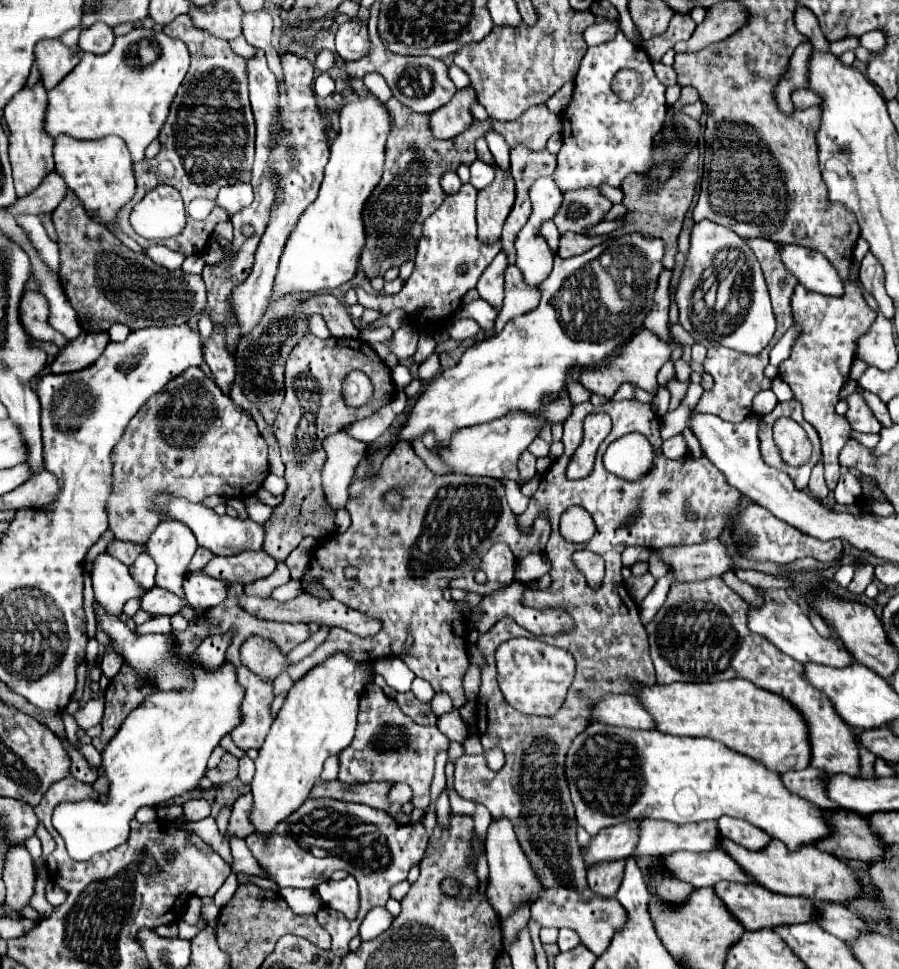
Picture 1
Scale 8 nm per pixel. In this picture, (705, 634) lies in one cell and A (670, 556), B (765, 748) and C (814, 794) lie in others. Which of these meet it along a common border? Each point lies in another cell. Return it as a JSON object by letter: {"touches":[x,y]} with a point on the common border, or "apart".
{"A":{"touches":[698,580]},"B":{"touches":[758,687]},"C":{"touches":[817,768]}}

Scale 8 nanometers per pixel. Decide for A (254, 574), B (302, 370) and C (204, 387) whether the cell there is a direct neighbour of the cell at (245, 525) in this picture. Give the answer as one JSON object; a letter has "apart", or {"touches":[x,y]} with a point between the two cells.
{"A":{"touches":[238,553]},"B":{"touches":[264,536]},"C":{"touches":[190,500]}}

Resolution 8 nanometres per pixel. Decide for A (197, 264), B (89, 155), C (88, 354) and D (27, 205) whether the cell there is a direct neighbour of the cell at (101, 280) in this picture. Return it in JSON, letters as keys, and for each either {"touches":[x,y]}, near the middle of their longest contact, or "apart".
{"A":{"touches":[189,273]},"B":{"touches":[86,209]},"C":{"touches":[95,331]},"D":{"touches":[60,201]}}

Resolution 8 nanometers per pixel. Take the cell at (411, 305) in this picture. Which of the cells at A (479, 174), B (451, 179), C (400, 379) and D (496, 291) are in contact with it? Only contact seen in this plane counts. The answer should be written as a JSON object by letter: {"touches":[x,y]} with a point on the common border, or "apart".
{"A":{"touches":[473,186]},"B":{"touches":[456,192]},"C":"apart","D":{"touches":[485,267]}}

